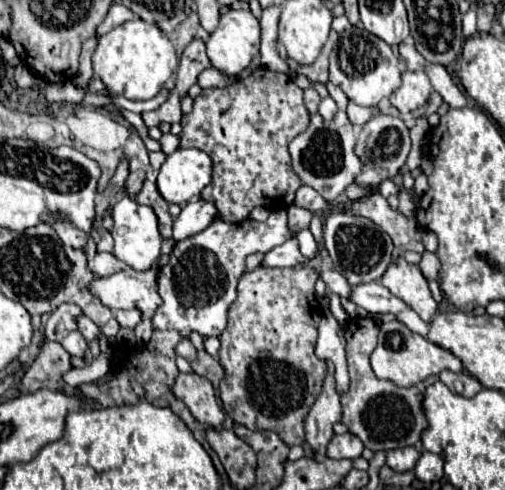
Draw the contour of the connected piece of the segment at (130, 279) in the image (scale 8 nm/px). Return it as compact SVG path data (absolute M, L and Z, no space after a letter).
M124 268L122 272L118 274L112 274L108 278L96 278L94 284L92 284L92 292L102 300L102 304L106 304L110 310L118 310L118 308L126 308L126 310L132 310L132 308L138 308L142 312L142 322L138 324L135 329L136 342L138 344L144 344L144 340L151 338L154 328L150 324L150 316L156 312L156 308L162 304L160 296L158 296L158 282L156 282L156 276L158 276L158 270L156 268L150 268L146 272L136 272L132 268Z

